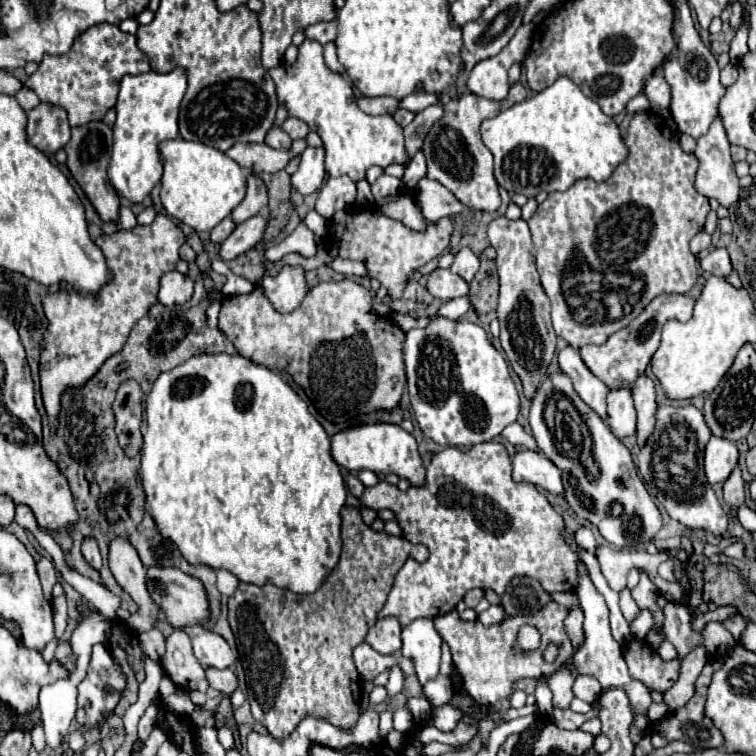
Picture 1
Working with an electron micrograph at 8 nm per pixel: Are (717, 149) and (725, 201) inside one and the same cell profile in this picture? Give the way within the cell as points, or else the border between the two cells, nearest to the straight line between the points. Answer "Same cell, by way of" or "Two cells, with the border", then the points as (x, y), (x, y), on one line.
Same cell, by way of (722, 175)

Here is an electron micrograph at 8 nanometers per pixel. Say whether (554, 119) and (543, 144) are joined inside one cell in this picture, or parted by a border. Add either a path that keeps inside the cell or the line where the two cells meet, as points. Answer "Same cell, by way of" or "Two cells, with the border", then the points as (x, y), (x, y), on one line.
Same cell, by way of (556, 134)

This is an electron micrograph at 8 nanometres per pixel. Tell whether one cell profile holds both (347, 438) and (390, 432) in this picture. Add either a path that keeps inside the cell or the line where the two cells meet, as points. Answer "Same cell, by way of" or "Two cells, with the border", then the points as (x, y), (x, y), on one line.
Same cell, by way of (383, 427)

